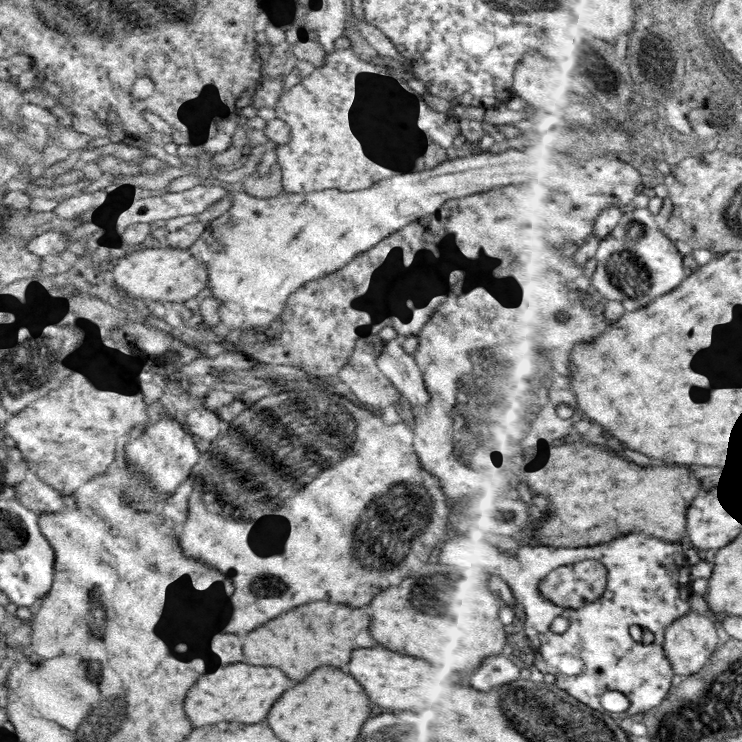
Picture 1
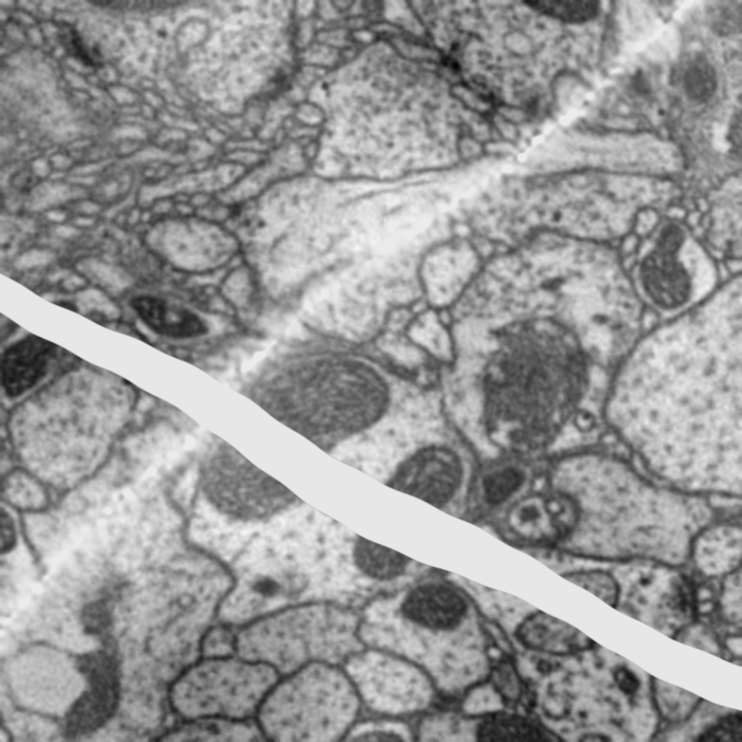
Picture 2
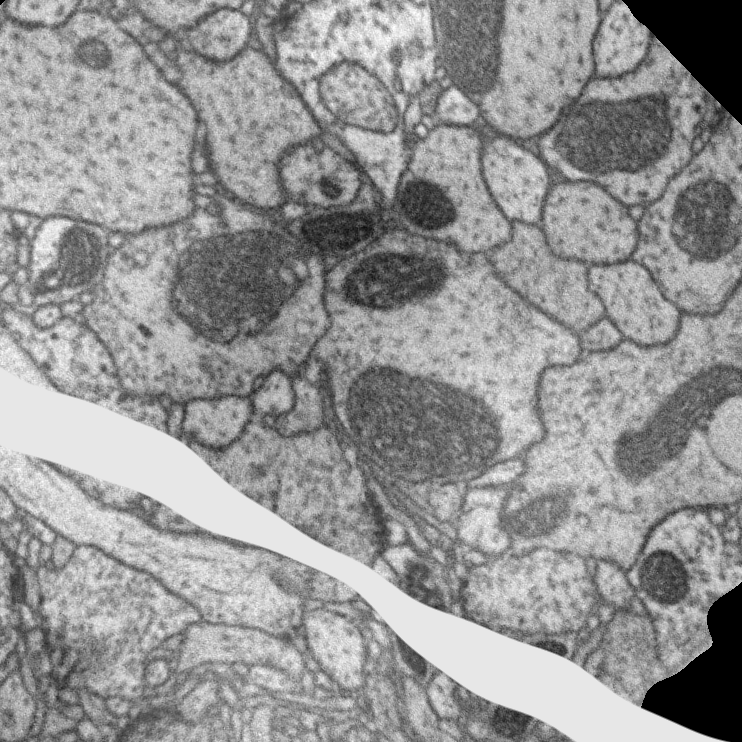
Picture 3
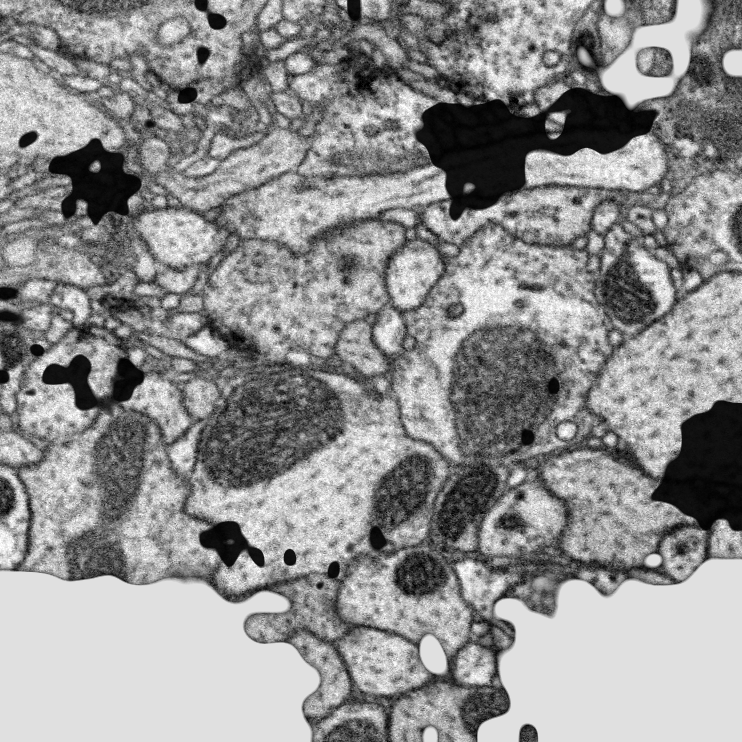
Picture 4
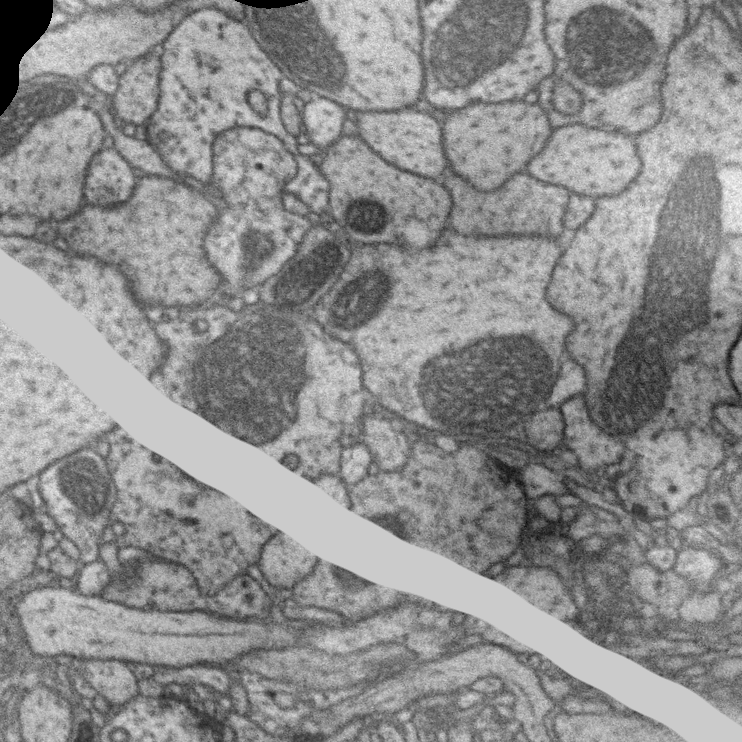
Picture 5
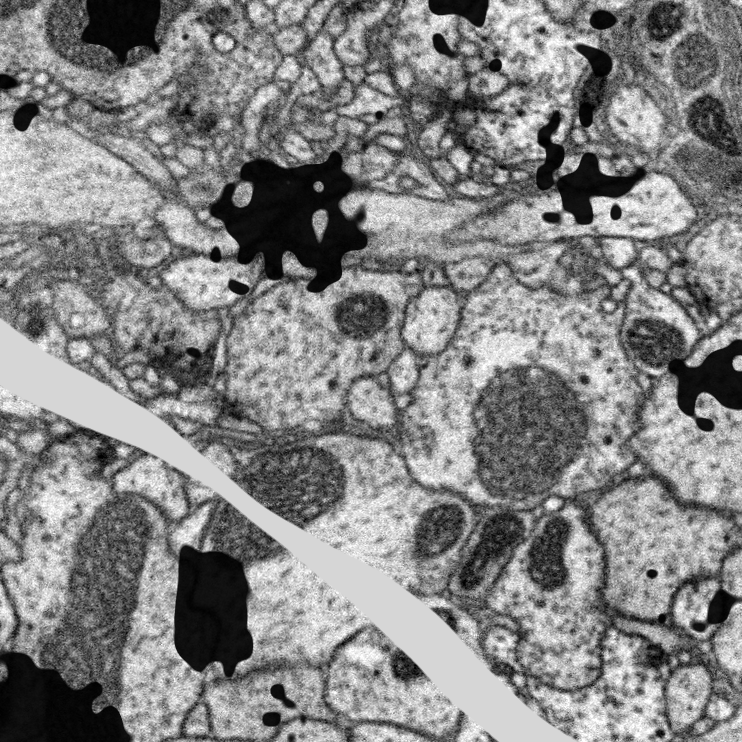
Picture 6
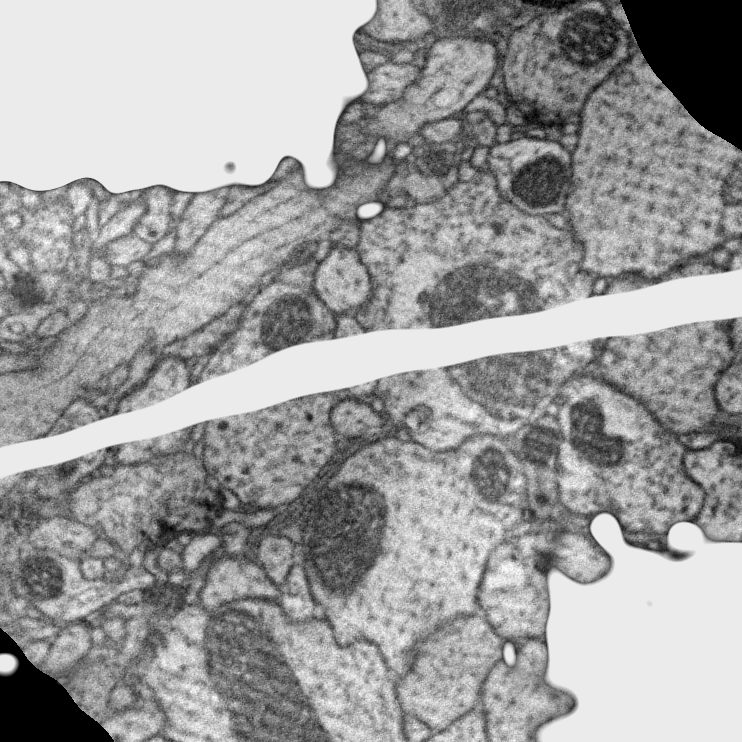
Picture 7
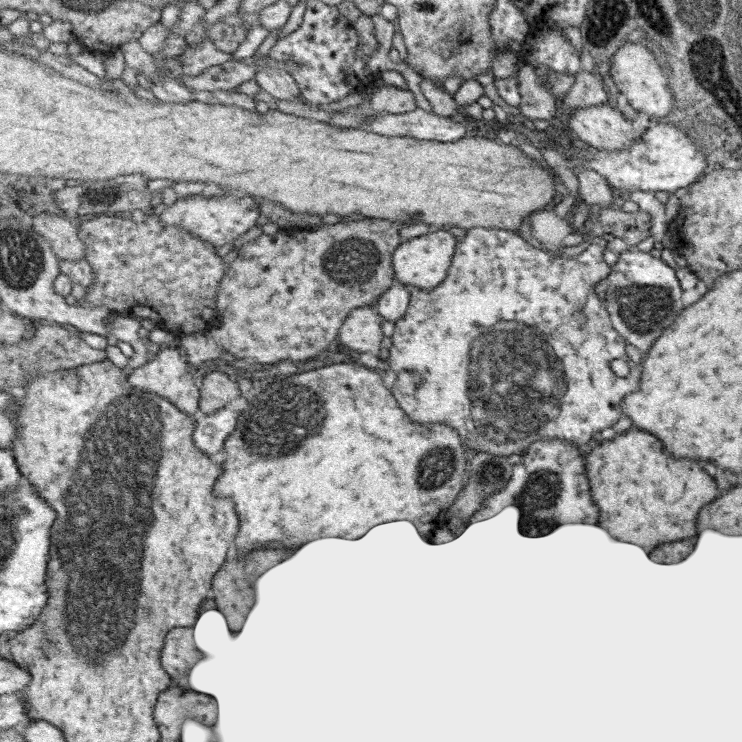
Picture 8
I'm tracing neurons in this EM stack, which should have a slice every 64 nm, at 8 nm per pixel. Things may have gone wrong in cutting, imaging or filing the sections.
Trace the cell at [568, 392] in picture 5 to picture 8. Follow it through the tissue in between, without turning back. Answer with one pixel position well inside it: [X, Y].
[212, 432]

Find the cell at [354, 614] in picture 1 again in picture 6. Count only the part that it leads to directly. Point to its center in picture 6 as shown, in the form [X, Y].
[237, 713]

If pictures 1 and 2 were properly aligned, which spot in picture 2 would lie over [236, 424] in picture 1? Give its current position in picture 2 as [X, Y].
[262, 381]

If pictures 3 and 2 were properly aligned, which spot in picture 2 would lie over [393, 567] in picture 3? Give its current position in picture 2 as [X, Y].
[210, 313]

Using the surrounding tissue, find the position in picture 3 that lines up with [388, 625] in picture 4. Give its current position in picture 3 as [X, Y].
[483, 196]

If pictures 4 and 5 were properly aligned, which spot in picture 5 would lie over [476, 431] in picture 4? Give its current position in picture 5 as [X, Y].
[288, 340]

